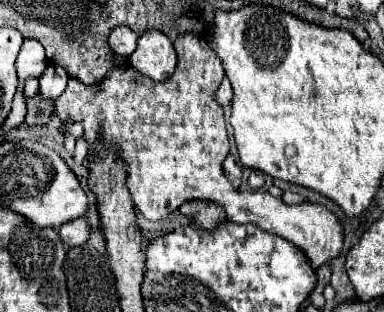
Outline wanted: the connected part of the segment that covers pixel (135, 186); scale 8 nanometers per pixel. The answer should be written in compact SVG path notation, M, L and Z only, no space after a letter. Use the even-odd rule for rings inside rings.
M185 34L178 38L173 46L179 56L175 74L165 82L149 80L147 76L139 74L135 68L113 68L107 78L101 82L101 86L87 86L79 82L77 78L71 78L65 92L55 102L55 112L61 122L79 122L83 126L83 138L89 144L89 156L85 160L85 166L95 158L95 144L103 142L107 146L113 146L119 152L121 164L127 172L127 188L131 192L135 210L141 212L147 220L161 220L175 212L183 202L187 200L211 200L217 204L223 204L227 218L237 224L255 224L261 230L281 236L299 250L303 250L309 264L317 270L325 262L331 262L335 256L339 256L343 246L343 228L339 226L337 218L323 206L315 204L297 204L287 206L279 198L273 198L269 192L257 190L257 192L239 192L231 186L231 182L225 176L223 160L229 154L229 134L227 124L223 116L223 106L215 100L215 92L225 76L223 66L217 58L217 54L209 48L204 38L195 38L191 34Z

